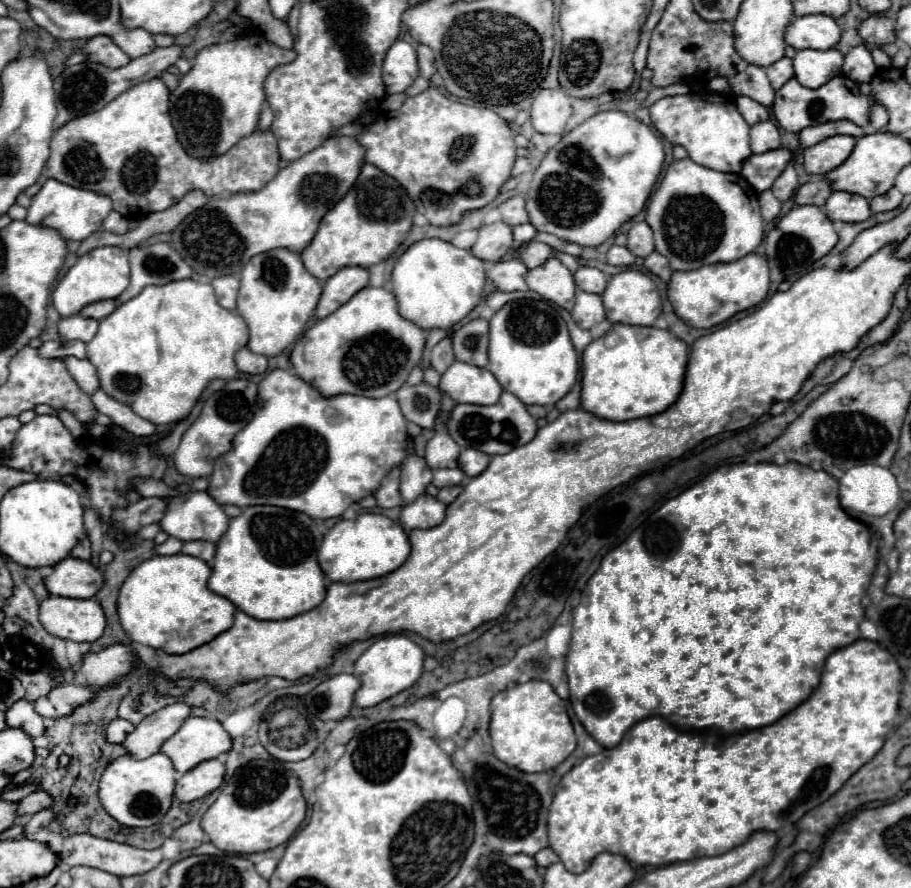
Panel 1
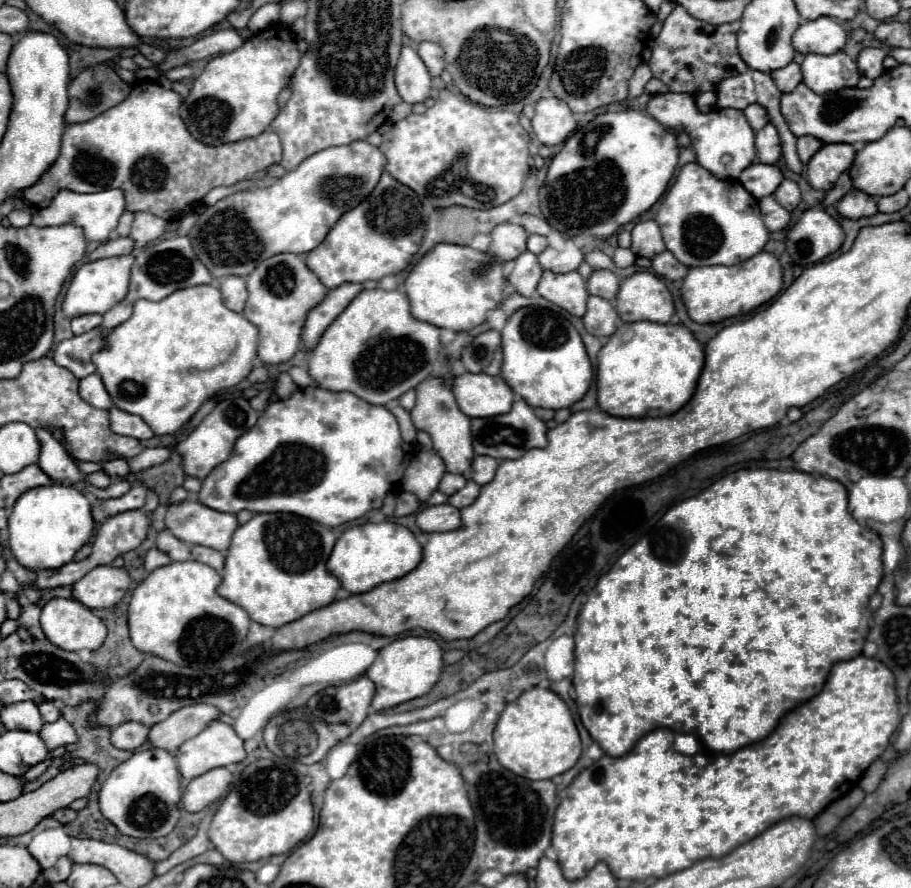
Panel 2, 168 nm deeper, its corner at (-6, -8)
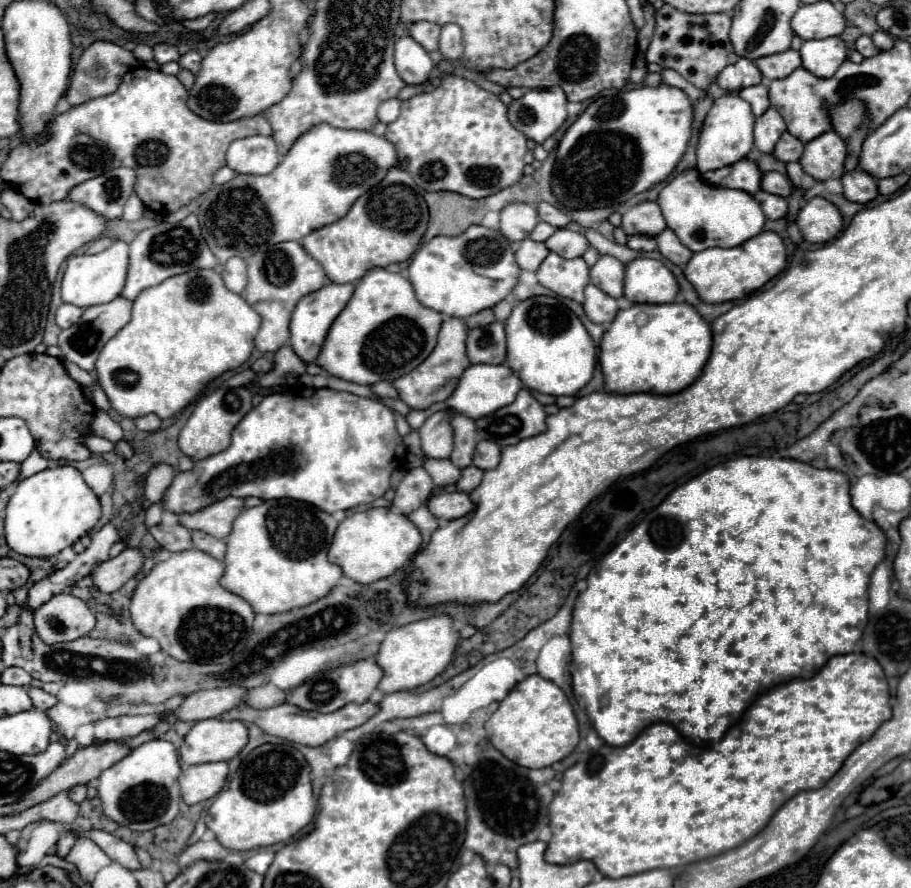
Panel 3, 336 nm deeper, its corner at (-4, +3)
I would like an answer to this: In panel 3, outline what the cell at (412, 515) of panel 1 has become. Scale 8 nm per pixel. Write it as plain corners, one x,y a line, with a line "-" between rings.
455,491
455,493
433,495
427,501
427,507
439,521
451,521
451,519
459,519
459,517
467,515
473,509
473,503
471,503
469,495

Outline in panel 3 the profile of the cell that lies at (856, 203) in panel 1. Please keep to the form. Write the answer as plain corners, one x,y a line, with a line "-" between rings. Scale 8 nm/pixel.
861,169
849,171
841,177
843,183
843,195
845,199
853,203
869,203
877,197
877,183
871,175
867,175

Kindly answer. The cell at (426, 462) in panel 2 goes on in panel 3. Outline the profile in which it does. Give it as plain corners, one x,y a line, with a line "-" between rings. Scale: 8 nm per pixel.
449,411
433,413
421,427
421,451
427,459
447,459
453,451
453,431
449,425

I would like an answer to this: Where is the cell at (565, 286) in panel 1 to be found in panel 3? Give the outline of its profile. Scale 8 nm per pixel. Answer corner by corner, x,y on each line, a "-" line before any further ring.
549,253
537,269
537,281
561,297
583,303
583,289
589,283
589,267
581,257
563,259

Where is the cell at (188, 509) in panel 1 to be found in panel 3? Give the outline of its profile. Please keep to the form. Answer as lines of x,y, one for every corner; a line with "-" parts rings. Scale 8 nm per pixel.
227,497
211,503
195,513
179,513
179,523
187,529
197,529
217,539
225,539
231,533
231,523
243,511
243,499

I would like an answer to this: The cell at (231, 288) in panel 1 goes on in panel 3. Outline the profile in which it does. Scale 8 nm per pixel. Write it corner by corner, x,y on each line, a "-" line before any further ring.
229,259
223,269
223,283
229,291
241,293
247,283
247,263
243,259

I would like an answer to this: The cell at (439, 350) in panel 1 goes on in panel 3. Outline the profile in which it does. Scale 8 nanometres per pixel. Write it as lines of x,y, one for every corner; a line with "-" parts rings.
485,309
485,311
475,313
475,315
471,315
471,317
465,319
465,323
467,323
469,329
481,327
481,325
487,325
487,323
493,323
493,321
495,321
495,317
493,317
493,311
491,309

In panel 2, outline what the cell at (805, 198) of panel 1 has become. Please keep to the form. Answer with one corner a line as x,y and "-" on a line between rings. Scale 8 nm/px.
845,172
845,174
841,174
841,178
837,180
835,188
827,192
827,196
825,196
825,200
821,202
821,206
829,206
829,204
833,204
835,200
843,198
843,196
845,196
847,192
851,192
851,190
853,190
853,182
851,182
851,174
849,174
849,172

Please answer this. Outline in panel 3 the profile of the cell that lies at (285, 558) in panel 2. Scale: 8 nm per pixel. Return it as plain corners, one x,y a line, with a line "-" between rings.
277,499
263,501
257,507
245,509
233,523
233,531
227,537
227,555
225,555
225,573
219,583
247,599
255,613
285,613
297,607
305,607
315,599
325,597
343,577
339,565
327,561
327,551
337,529
337,521
333,515
319,511
313,505
295,499

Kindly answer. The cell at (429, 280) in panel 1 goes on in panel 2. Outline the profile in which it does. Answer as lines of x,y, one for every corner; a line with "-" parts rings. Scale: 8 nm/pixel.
437,244
413,266
405,280
405,294
411,302
411,314
417,320
465,332
483,324
489,310
499,308
507,284
503,262
491,254
473,250
471,246

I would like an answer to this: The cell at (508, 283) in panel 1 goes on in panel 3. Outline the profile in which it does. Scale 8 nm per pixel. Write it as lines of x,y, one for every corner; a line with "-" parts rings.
525,239
525,241
521,241
521,247
517,249
515,259
517,259
517,265
521,269
535,273
547,255
549,255
549,251
547,251
545,243
537,243
533,239

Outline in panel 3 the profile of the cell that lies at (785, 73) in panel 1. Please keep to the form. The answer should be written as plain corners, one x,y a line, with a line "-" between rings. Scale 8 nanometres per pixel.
787,49
779,55
769,55
763,59
757,59
757,67
763,73
763,77
769,81
785,79
787,75
791,75
795,69
801,67
801,55
793,49

